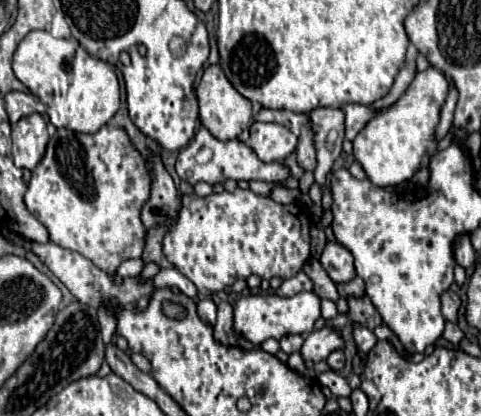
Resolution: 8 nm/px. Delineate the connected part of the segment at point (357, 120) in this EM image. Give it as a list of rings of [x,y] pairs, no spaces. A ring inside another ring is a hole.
[[[346,105],[344,113],[346,113],[346,139],[348,141],[352,141],[358,135],[358,131],[362,131],[362,127],[374,115],[378,115],[378,111],[372,109],[370,105]]]

